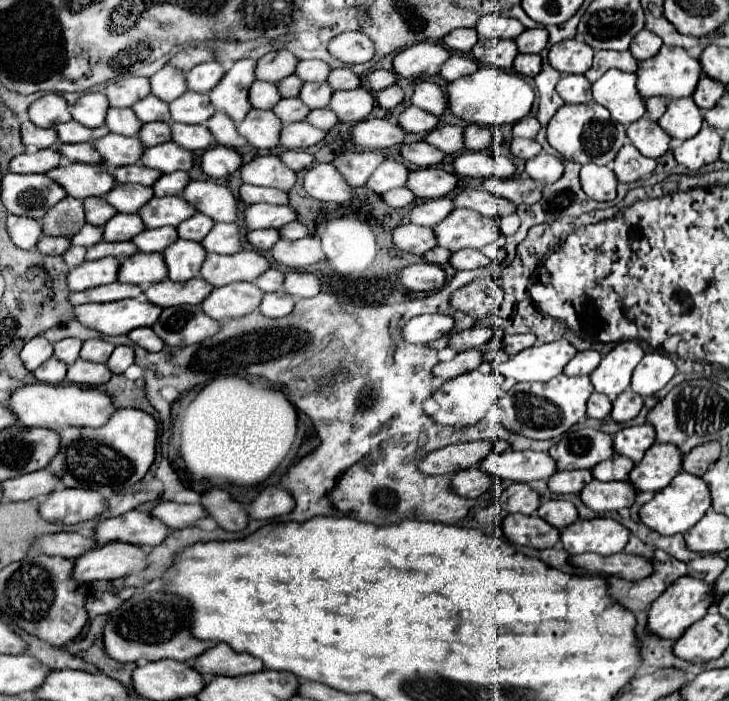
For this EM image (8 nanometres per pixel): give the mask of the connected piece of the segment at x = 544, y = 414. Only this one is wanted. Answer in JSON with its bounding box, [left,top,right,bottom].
[500,376,594,440]

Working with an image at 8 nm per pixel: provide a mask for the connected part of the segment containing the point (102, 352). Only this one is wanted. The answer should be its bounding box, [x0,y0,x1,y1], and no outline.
[80,338,114,364]

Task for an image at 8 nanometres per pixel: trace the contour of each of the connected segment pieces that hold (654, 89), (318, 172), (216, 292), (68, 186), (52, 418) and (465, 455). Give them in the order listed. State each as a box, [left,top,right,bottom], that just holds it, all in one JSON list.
[[636,46,700,98],[304,164,352,204],[200,282,264,320],[46,164,114,200],[6,382,114,430],[418,440,492,476]]

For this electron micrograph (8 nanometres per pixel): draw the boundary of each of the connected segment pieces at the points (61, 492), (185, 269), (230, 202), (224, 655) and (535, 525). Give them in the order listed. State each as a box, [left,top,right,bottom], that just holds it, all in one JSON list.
[[40,488,106,524],[164,240,206,282],[182,182,236,222],[190,644,262,676],[500,514,560,548]]

